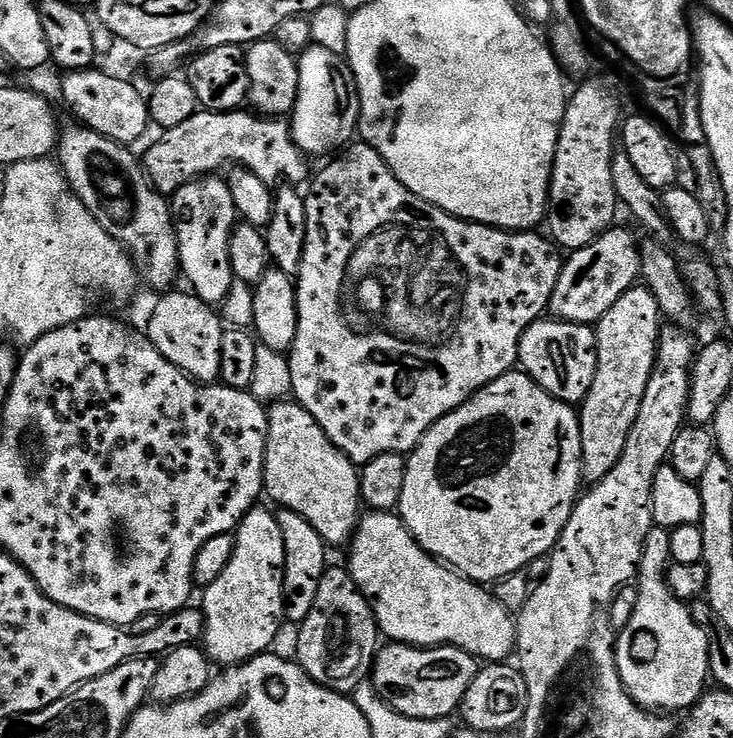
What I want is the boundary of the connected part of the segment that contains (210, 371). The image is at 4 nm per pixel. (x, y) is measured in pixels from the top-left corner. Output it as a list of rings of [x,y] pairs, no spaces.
[[[169,291],[152,308],[148,316],[146,335],[154,347],[171,364],[178,366],[187,376],[199,380],[201,384],[214,384],[220,378],[222,334],[225,325],[221,317],[214,313],[213,305],[205,304],[191,291]]]

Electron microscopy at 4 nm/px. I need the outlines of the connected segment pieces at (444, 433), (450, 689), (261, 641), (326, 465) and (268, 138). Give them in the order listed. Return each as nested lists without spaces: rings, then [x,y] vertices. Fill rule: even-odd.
[[[523,370],[507,372],[502,378],[490,382],[482,390],[478,390],[465,404],[458,406],[450,414],[446,414],[432,427],[419,444],[412,449],[407,457],[408,469],[406,470],[406,482],[402,486],[402,498],[398,515],[404,525],[410,530],[410,534],[430,555],[445,563],[450,568],[456,569],[461,576],[468,577],[485,586],[506,578],[515,572],[524,572],[527,564],[532,564],[536,559],[547,557],[556,547],[562,530],[572,513],[572,507],[576,505],[582,492],[580,478],[580,459],[582,458],[582,434],[580,433],[580,417],[577,409],[570,404],[563,404],[561,400],[555,400],[546,390],[542,390],[529,378]]]
[[[399,642],[385,645],[372,661],[370,683],[394,711],[415,720],[443,720],[459,709],[470,682],[476,677],[477,657],[451,646],[415,648],[412,644]]]
[[[257,506],[241,515],[234,528],[236,541],[234,554],[226,562],[226,570],[214,578],[208,588],[203,589],[204,638],[202,647],[208,653],[208,659],[220,666],[245,664],[256,656],[263,656],[276,640],[280,624],[284,619],[284,567],[286,566],[286,542],[282,542],[282,526],[278,526],[276,512],[273,509]]]
[[[285,398],[273,403],[267,409],[268,413],[268,441],[264,451],[264,492],[272,495],[280,503],[281,509],[298,514],[318,530],[324,539],[325,545],[347,545],[356,530],[357,523],[362,515],[362,501],[360,499],[360,477],[357,465],[352,459],[318,426],[318,422],[300,404]]]
[[[198,110],[186,118],[186,122],[167,129],[161,136],[164,137],[157,144],[149,146],[148,153],[142,156],[142,163],[148,179],[165,198],[171,197],[186,182],[219,173],[223,164],[248,168],[270,186],[281,182],[288,186],[300,186],[310,176],[309,161],[294,142],[289,121],[284,118],[261,116],[251,110]]]

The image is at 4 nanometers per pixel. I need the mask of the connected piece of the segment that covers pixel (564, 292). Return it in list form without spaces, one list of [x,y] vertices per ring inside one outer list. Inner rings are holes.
[[[619,226],[609,228],[593,244],[577,248],[569,256],[572,257],[563,261],[560,277],[554,286],[554,294],[548,299],[548,312],[553,320],[595,326],[606,314],[606,310],[610,310],[610,306],[614,306],[614,302],[618,302],[618,298],[622,298],[622,294],[626,294],[640,280],[640,253],[637,241],[632,241],[631,234]]]

